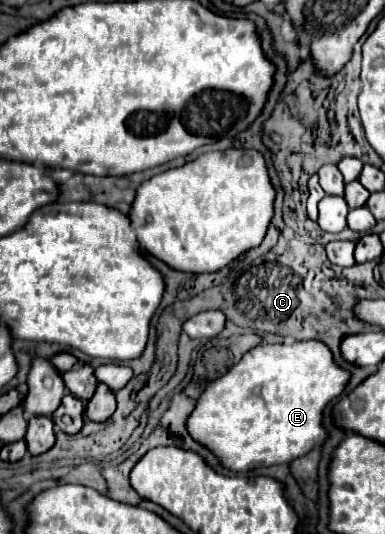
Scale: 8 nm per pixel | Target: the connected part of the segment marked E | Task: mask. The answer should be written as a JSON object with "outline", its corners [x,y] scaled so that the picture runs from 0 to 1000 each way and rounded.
{"outline":[[[787,639],[787,642],[756,642],[756,646],[740,646],[740,642],[709,642],[709,646],[668,646],[657,654],[647,654],[626,676],[616,684],[605,684],[584,702],[553,710],[553,713],[538,713],[532,728],[522,732],[522,740],[512,743],[512,755],[506,755],[506,766],[496,770],[496,777],[486,781],[481,788],[481,800],[486,800],[486,811],[501,818],[501,826],[522,830],[527,837],[538,837],[564,860],[569,867],[584,875],[584,878],[600,878],[600,882],[652,882],[652,878],[673,878],[678,871],[683,875],[699,875],[699,871],[725,871],[725,867],[756,867],[761,860],[771,856],[787,856],[792,848],[803,848],[803,841],[813,841],[823,830],[839,830],[849,822],[849,811],[834,796],[834,773],[844,766],[844,758],[855,758],[870,743],[886,740],[896,717],[906,713],[906,699],[886,687],[875,687],[875,680],[865,676],[865,665],[855,657],[855,650],[844,650],[839,642],[829,639]]]}

